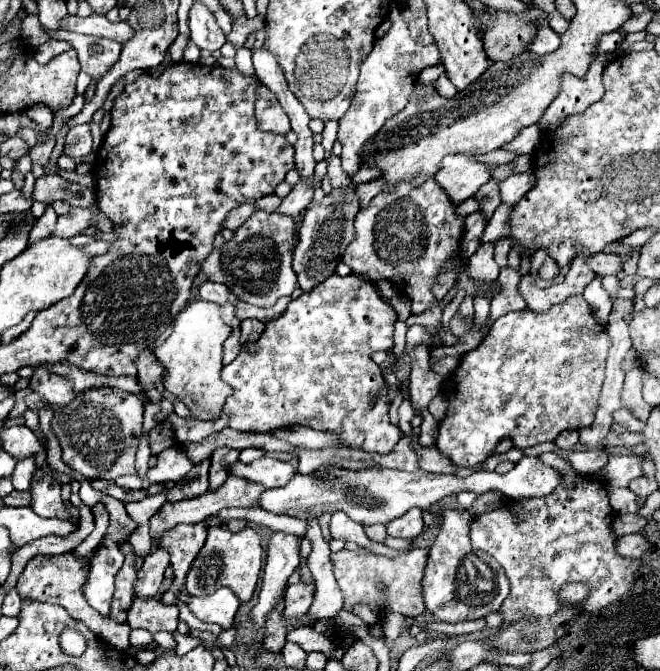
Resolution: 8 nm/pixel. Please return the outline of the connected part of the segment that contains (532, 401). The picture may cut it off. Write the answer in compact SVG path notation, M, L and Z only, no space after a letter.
M575 295L575 297L569 297L565 303L559 303L559 305L553 305L551 311L547 313L533 313L533 311L515 311L515 313L507 313L503 317L499 317L493 325L491 325L491 331L489 335L481 341L481 345L469 353L465 353L461 357L461 363L459 367L455 369L453 375L447 377L445 385L443 385L443 395L445 399L449 401L449 409L447 409L447 415L445 419L439 423L439 437L437 437L437 449L449 457L449 461L455 465L455 467L471 467L471 465L477 465L481 461L485 461L491 451L495 449L495 445L509 437L513 439L515 447L519 449L525 449L525 447L533 447L537 443L545 443L545 441L553 441L559 433L567 431L567 429L583 429L583 427L589 427L593 423L593 417L595 417L595 409L597 409L597 401L599 401L599 393L601 393L601 385L603 385L603 379L605 379L605 359L607 359L607 351L611 347L611 337L607 333L607 325L601 325L595 321L593 313L591 313L591 307L585 305L585 299L583 295Z

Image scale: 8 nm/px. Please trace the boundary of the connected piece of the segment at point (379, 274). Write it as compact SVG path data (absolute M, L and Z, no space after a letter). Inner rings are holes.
M427 179L417 189L411 183L399 183L393 193L379 193L357 213L355 239L345 249L343 263L373 283L389 279L411 299L413 315L419 315L439 303L431 293L431 285L445 261L457 255L461 235L463 219L457 217L449 197L437 187L435 179Z

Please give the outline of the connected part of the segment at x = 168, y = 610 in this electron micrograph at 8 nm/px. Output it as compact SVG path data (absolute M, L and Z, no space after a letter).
M135 599L127 615L127 623L133 629L147 629L151 633L175 633L177 619L179 609L175 605L163 605L157 599Z

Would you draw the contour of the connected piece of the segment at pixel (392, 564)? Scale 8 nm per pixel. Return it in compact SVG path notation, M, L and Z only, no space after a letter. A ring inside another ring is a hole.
M415 547L399 557L383 557L383 555L373 555L369 551L339 551L331 553L335 577L339 581L339 589L345 597L345 609L355 605L355 603L365 603L369 605L375 613L383 611L399 611L405 617L417 617L425 611L423 599L421 599L421 571L425 569L429 549L427 547ZM377 581L385 583L385 593L377 591Z

